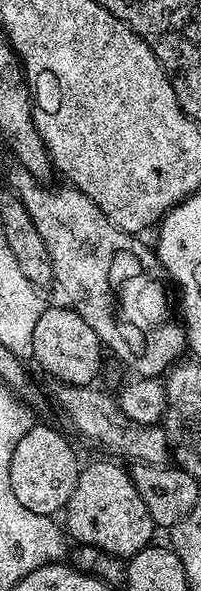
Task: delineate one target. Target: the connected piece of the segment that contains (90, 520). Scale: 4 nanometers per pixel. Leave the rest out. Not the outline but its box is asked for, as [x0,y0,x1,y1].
[65,461,157,560]

